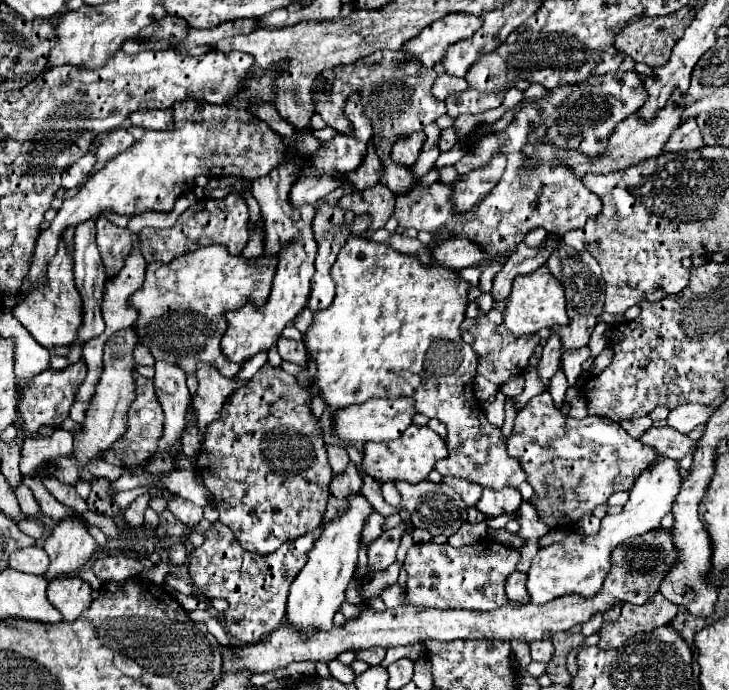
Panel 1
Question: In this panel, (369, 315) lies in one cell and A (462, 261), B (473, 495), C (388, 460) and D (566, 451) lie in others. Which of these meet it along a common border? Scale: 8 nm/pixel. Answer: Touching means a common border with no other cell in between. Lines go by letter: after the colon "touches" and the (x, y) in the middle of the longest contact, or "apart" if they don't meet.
A: touches (442, 266)
B: touches (464, 479)
C: touches (446, 455)
D: touches (517, 459)

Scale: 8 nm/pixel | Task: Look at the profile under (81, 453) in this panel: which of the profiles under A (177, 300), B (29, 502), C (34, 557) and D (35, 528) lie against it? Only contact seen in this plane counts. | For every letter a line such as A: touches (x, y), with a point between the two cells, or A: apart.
A: touches (135, 334)
B: apart
C: apart
D: apart

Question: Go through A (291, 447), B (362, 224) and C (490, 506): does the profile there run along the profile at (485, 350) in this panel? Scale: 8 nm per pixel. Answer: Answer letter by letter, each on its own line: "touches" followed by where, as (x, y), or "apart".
A: apart
B: apart
C: apart

